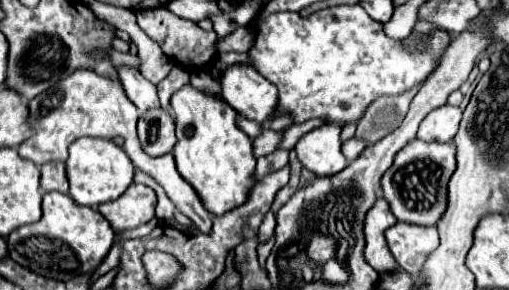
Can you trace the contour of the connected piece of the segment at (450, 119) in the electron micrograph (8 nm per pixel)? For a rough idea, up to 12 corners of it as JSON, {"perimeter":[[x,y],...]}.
{"perimeter":[[437,107],[419,125],[417,139],[447,143],[455,137],[461,109]]}

